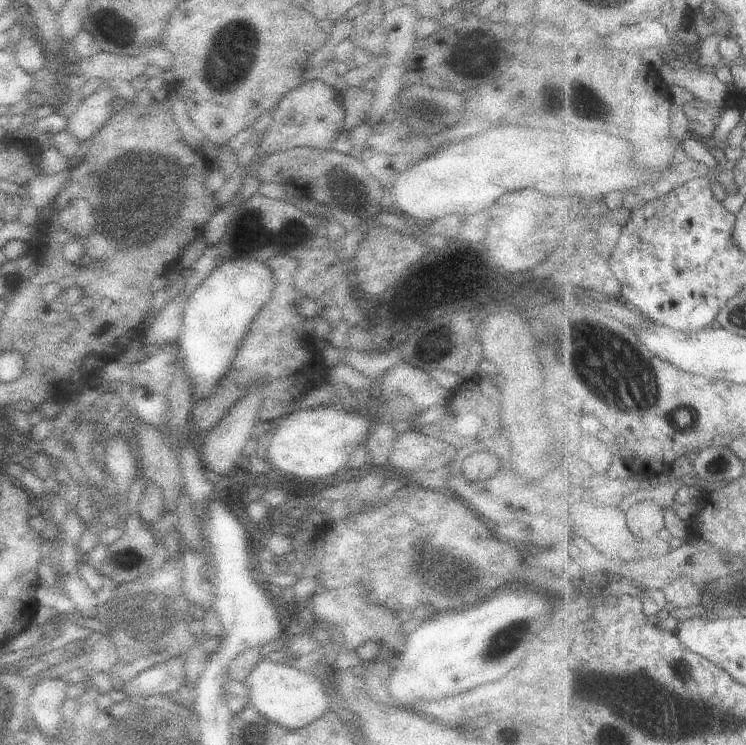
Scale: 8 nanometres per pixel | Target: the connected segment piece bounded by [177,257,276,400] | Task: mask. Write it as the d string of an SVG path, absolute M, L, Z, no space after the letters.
M238 257L222 260L187 298L177 344L183 352L188 374L191 374L194 400L213 395L218 380L228 372L254 319L272 298L275 286L274 273L265 262Z

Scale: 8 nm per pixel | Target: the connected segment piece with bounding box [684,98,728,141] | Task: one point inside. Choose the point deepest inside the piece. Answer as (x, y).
(704, 116)

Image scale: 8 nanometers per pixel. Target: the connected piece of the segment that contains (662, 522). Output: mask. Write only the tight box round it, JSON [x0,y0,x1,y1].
[628,501,667,538]

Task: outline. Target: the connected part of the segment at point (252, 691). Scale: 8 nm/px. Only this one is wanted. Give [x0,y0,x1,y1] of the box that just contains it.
[245,656,332,728]

